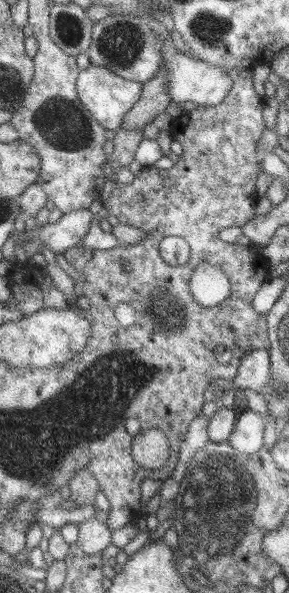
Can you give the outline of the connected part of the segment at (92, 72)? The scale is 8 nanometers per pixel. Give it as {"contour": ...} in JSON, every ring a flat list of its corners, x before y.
{"contour":[[90,65,79,70,75,82,76,96,78,96,80,104,104,131,116,131,116,128,120,128,124,114,138,99,140,87,142,87,142,83,124,80,106,68]]}

